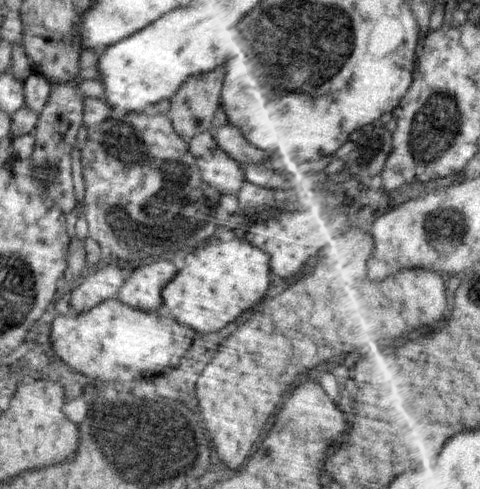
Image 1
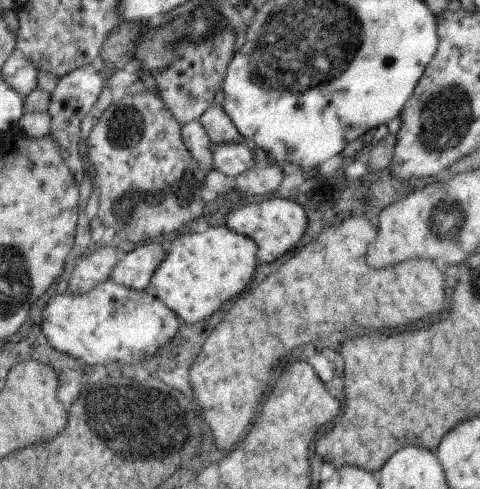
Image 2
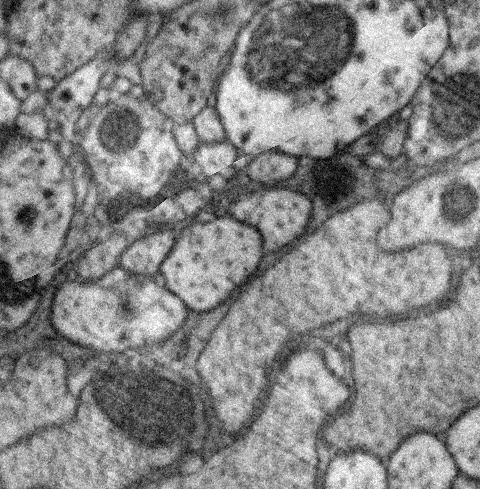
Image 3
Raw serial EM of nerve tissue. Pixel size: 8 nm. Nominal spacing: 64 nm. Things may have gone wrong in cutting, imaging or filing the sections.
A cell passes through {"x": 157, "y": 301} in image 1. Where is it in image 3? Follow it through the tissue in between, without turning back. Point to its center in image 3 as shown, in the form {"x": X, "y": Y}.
{"x": 146, "y": 256}

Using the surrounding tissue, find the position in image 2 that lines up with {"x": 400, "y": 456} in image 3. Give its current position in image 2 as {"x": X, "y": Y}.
{"x": 390, "y": 463}

